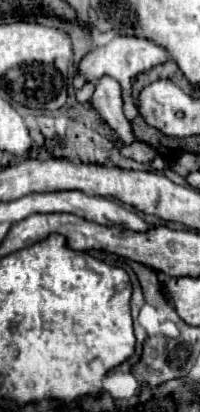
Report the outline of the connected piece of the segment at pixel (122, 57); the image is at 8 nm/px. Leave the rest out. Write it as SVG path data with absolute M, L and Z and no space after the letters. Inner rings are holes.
M116 36L112 38L108 44L104 46L96 46L92 48L88 54L84 54L84 58L78 62L76 74L74 74L74 88L82 88L84 82L90 82L92 78L102 78L102 76L112 76L120 82L122 86L122 94L124 94L124 116L128 116L128 122L132 124L132 120L138 114L138 108L134 106L134 102L130 100L130 88L132 88L132 78L140 72L150 70L156 64L166 62L170 56L166 54L164 48L156 46L150 40L142 40L142 38L134 38L134 36Z

